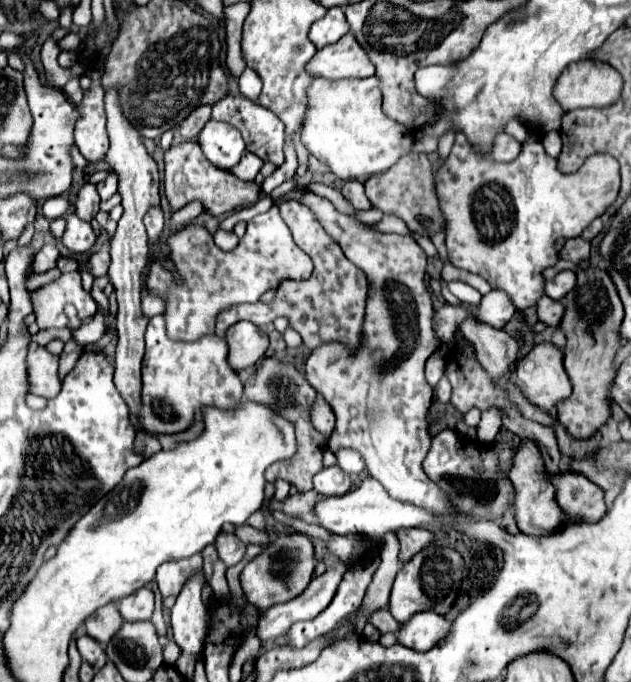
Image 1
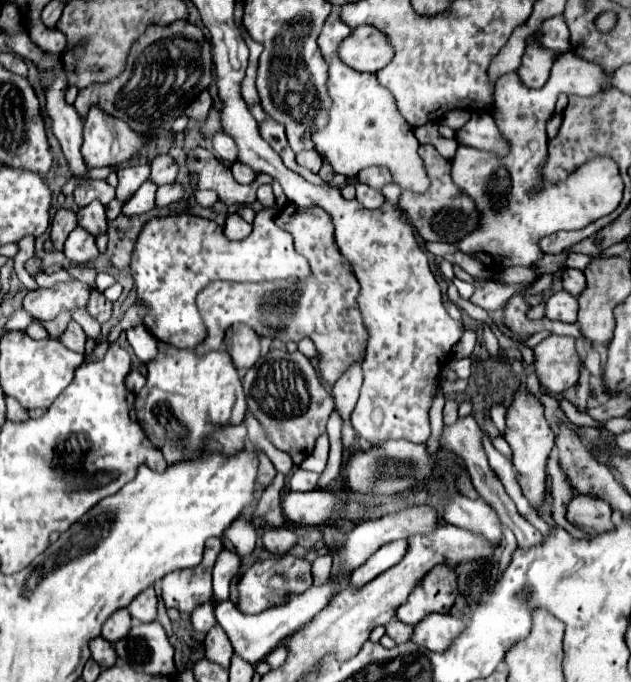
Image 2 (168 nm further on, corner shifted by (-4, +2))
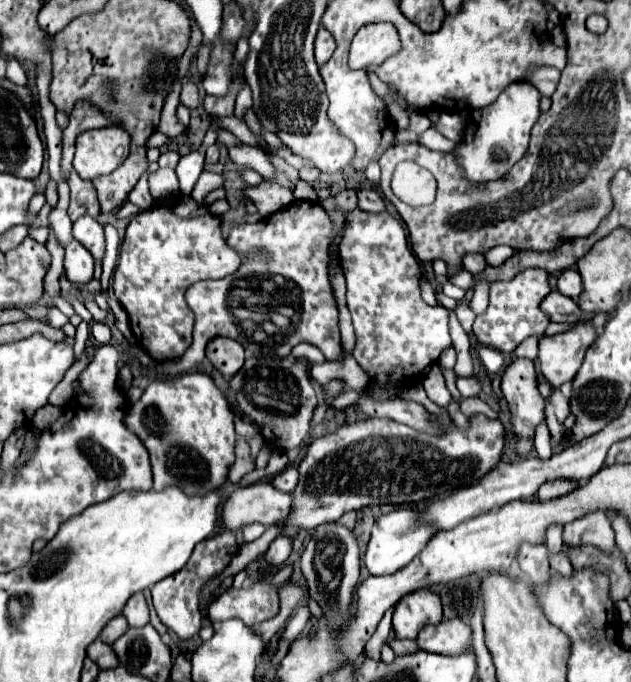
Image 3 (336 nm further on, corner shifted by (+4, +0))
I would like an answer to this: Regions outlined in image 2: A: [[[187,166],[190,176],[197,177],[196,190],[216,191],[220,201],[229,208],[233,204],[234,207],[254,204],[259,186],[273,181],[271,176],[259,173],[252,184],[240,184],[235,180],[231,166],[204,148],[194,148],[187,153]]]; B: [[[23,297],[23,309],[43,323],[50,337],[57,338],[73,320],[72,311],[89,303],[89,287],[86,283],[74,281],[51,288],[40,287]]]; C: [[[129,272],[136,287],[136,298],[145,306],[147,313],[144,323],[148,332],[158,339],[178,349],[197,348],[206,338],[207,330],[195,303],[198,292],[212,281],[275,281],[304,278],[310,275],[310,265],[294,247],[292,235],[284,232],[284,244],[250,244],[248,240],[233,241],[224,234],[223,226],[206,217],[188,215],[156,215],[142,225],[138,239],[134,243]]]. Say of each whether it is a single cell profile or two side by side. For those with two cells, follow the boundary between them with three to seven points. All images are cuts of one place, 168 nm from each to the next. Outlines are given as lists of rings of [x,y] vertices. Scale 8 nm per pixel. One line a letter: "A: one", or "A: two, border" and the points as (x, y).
A: one
B: two, border (71, 312), (67, 308), (63, 308), (56, 317), (43, 323)
C: one

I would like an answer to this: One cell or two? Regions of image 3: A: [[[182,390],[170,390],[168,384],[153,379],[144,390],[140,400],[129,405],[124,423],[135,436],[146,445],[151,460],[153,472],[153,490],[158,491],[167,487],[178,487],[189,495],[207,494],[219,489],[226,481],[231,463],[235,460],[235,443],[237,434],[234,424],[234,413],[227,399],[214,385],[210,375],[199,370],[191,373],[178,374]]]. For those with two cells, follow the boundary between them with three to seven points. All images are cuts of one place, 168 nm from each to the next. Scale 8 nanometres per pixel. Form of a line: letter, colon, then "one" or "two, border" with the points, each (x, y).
A: one

